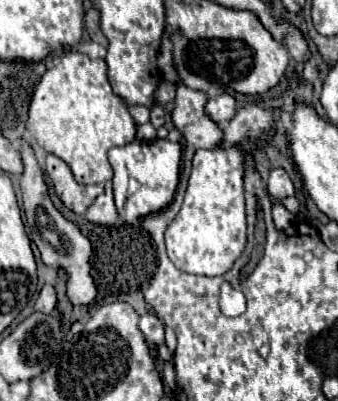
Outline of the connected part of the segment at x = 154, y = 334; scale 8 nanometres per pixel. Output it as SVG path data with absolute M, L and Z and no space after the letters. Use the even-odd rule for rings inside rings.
M145 314L141 316L141 322L139 322L139 328L145 336L145 340L149 344L155 344L155 346L161 346L165 340L163 340L163 324L161 320L155 316L155 314Z

